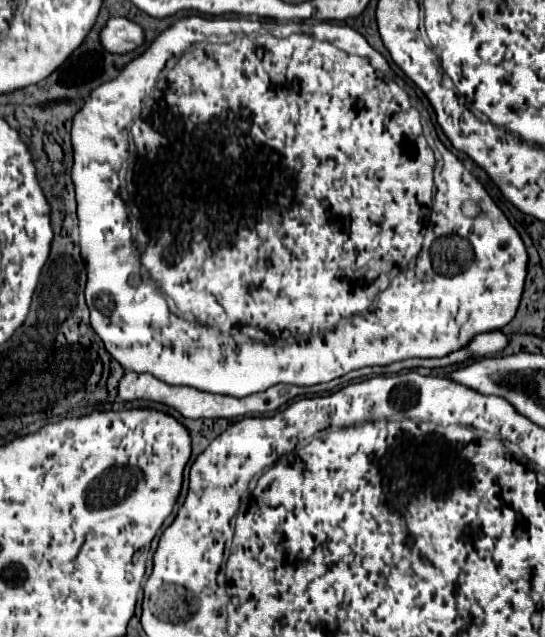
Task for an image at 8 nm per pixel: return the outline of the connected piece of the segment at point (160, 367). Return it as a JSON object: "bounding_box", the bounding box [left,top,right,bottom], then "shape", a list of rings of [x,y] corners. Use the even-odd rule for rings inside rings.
{"bounding_box":[71,16,528,398],"shape":[[[188,16],[188,18],[180,18],[180,20],[178,20],[178,22],[176,22],[176,24],[174,24],[174,26],[170,26],[170,28],[168,28],[168,30],[164,30],[164,32],[162,32],[162,34],[160,34],[160,36],[158,36],[158,38],[156,38],[156,40],[154,40],[154,42],[152,42],[152,46],[150,46],[150,48],[148,48],[148,50],[146,50],[146,52],[144,52],[144,54],[140,54],[140,56],[138,56],[138,58],[136,58],[136,60],[132,60],[132,62],[130,62],[130,64],[128,64],[128,66],[126,66],[126,68],[124,68],[124,70],[122,70],[122,72],[120,72],[120,74],[118,74],[118,76],[116,76],[116,78],[114,78],[114,80],[110,80],[110,82],[104,82],[104,84],[102,84],[102,86],[100,86],[100,88],[96,88],[96,90],[94,90],[94,92],[92,92],[92,96],[90,96],[90,100],[88,100],[88,102],[86,102],[86,104],[84,104],[84,108],[82,108],[82,110],[80,110],[80,112],[78,112],[78,114],[76,114],[76,116],[74,116],[74,122],[72,122],[72,146],[74,146],[74,166],[72,166],[72,171],[71,171],[71,177],[72,177],[72,180],[74,180],[74,186],[76,186],[76,200],[78,200],[78,220],[80,220],[80,248],[82,248],[82,258],[84,258],[84,260],[86,260],[86,270],[88,270],[88,284],[86,284],[86,302],[88,302],[88,308],[90,308],[90,324],[92,324],[92,328],[94,328],[94,330],[96,330],[96,334],[98,334],[98,336],[100,336],[100,338],[102,338],[102,342],[104,342],[104,346],[106,346],[106,350],[108,350],[108,352],[110,352],[110,354],[112,354],[112,356],[114,356],[114,358],[116,358],[116,360],[118,360],[118,362],[120,362],[120,364],[122,364],[122,366],[124,366],[124,368],[126,368],[126,370],[134,370],[134,372],[150,372],[150,374],[154,374],[154,376],[156,376],[156,378],[158,378],[158,380],[162,380],[162,382],[166,382],[166,384],[172,384],[172,386],[190,386],[190,388],[198,388],[198,390],[202,390],[202,392],[212,392],[212,394],[228,394],[228,396],[236,396],[236,398],[242,398],[242,396],[250,396],[250,394],[256,394],[256,392],[262,392],[262,390],[268,390],[268,388],[270,388],[270,386],[268,386],[268,384],[272,384],[272,386],[276,386],[276,384],[280,384],[280,382],[286,382],[286,384],[296,384],[296,386],[312,386],[312,384],[322,384],[322,382],[330,382],[330,380],[334,380],[334,378],[338,378],[338,376],[344,376],[344,374],[346,374],[346,372],[352,372],[352,370],[358,370],[358,368],[364,368],[364,366],[384,366],[384,364],[392,364],[392,362],[398,362],[398,360],[406,360],[406,358],[440,358],[440,356],[446,356],[446,354],[450,354],[450,352],[454,352],[454,350],[460,350],[460,348],[464,348],[464,346],[466,346],[466,344],[468,344],[468,342],[470,342],[470,340],[472,340],[472,338],[474,338],[474,336],[476,336],[476,334],[482,334],[482,332],[490,332],[490,330],[500,330],[500,328],[502,328],[502,326],[506,326],[506,324],[508,324],[508,322],[510,322],[510,320],[512,320],[512,318],[514,318],[514,314],[516,314],[516,310],[518,310],[518,304],[520,304],[520,296],[522,296],[522,288],[524,288],[524,278],[526,278],[526,262],[528,262],[528,254],[526,254],[526,248],[524,248],[524,244],[522,244],[522,238],[520,238],[520,234],[518,234],[518,232],[516,232],[516,228],[514,228],[514,226],[512,226],[512,224],[510,224],[510,222],[508,222],[508,220],[506,220],[506,216],[504,216],[504,214],[502,214],[502,210],[500,210],[500,208],[498,208],[498,206],[496,206],[496,204],[494,204],[494,202],[492,202],[492,198],[490,198],[490,196],[488,196],[488,194],[486,194],[486,190],[484,190],[484,186],[482,186],[482,184],[480,184],[480,182],[478,182],[478,180],[476,180],[476,178],[474,178],[474,176],[472,176],[472,172],[468,172],[468,170],[466,170],[466,168],[464,168],[464,164],[462,164],[462,162],[460,162],[460,160],[458,160],[458,158],[456,158],[456,156],[454,156],[454,154],[452,154],[452,152],[450,152],[450,150],[446,150],[446,148],[444,148],[444,146],[442,146],[442,144],[440,144],[440,142],[438,142],[438,150],[440,150],[440,154],[442,154],[442,158],[444,158],[444,166],[442,166],[442,172],[440,172],[440,178],[438,178],[438,182],[436,182],[436,196],[432,196],[432,168],[434,168],[434,154],[432,154],[432,150],[430,150],[430,148],[428,148],[428,144],[426,144],[426,138],[424,138],[424,134],[422,134],[422,126],[420,126],[420,114],[418,114],[418,110],[416,110],[416,108],[414,108],[414,106],[412,106],[412,104],[410,104],[410,98],[408,98],[408,94],[406,94],[406,92],[404,92],[404,90],[402,90],[402,88],[400,88],[400,86],[398,86],[398,84],[396,84],[396,82],[392,82],[392,80],[390,80],[390,78],[386,78],[386,76],[382,76],[382,74],[380,74],[380,72],[388,72],[388,68],[390,68],[390,66],[388,66],[388,62],[386,62],[386,58],[384,58],[384,56],[382,56],[382,54],[380,54],[380,52],[376,52],[376,50],[374,50],[374,48],[370,48],[370,46],[368,46],[368,42],[366,42],[366,40],[364,40],[364,38],[362,38],[362,36],[360,36],[360,34],[358,34],[358,32],[354,32],[354,30],[350,30],[350,28],[348,28],[348,26],[340,26],[340,24],[330,24],[330,22],[314,22],[314,24],[304,24],[304,22],[298,22],[298,24],[296,24],[296,22],[292,22],[292,24],[288,24],[288,22],[262,22],[262,28],[260,28],[260,32],[272,32],[272,36],[270,36],[270,34],[258,34],[258,36],[246,36],[246,34],[240,34],[240,32],[248,32],[248,20],[244,20],[244,18],[240,18],[240,20],[220,20],[220,18],[212,18],[212,20],[206,20],[206,18],[204,18],[204,16]],[[290,32],[312,32],[312,36],[316,36],[316,40],[314,40],[314,38],[312,38],[312,36],[308,36],[308,34],[292,34],[292,36],[288,36],[288,34],[290,34]],[[224,34],[226,34],[226,36],[228,36],[228,34],[234,34],[234,36],[236,36],[236,38],[234,38],[234,40],[232,40],[232,42],[228,42],[228,44],[210,44],[210,42],[204,42],[204,40],[208,40],[208,38],[210,38],[210,36],[224,36]],[[170,58],[178,58],[178,62],[176,62],[176,66],[174,66],[174,68],[172,68],[172,70],[170,70],[170,72],[168,72],[168,80],[166,80],[166,86],[164,86],[164,90],[162,90],[162,88],[156,88],[156,84],[158,84],[158,76],[160,76],[160,72],[162,72],[162,70],[164,70],[164,68],[166,68],[166,64],[168,64],[168,60],[170,60]],[[464,200],[474,200],[474,202],[478,202],[478,204],[480,204],[480,208],[482,208],[482,214],[478,214],[478,216],[476,216],[476,218],[466,218],[466,216],[464,216],[464,214],[462,214],[462,202],[464,202]],[[430,202],[432,202],[432,216],[430,216],[430,218],[428,218],[428,224],[426,224],[426,216],[428,216],[428,206],[430,206]],[[128,212],[130,212],[130,214],[132,214],[132,216],[134,216],[134,218],[136,218],[136,222],[138,222],[138,224],[136,224],[136,226],[138,226],[138,236],[136,236],[136,240],[132,240],[132,216],[128,216]],[[238,328],[240,328],[240,330],[242,330],[242,332],[244,332],[244,334],[246,334],[246,338],[248,338],[248,340],[254,340],[254,344],[242,344],[242,340],[236,340],[236,338],[238,338],[238,336],[240,336],[240,334],[242,334],[242,332],[238,332]]]}

